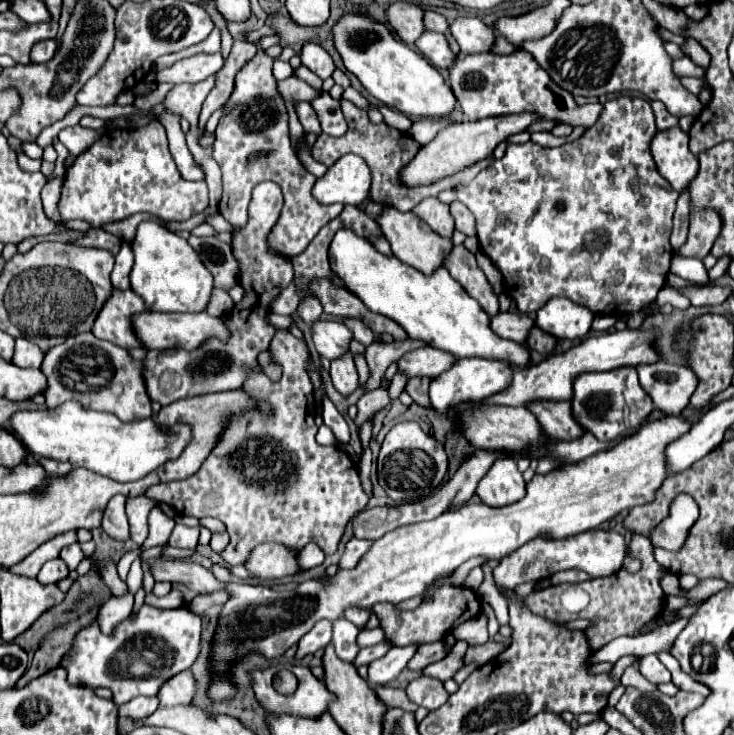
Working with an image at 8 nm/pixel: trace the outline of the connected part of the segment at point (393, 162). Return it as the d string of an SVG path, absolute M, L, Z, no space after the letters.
M342 100L342 112L344 112L344 118L346 118L346 122L348 122L348 132L346 132L344 136L340 136L340 138L326 136L326 134L318 136L318 140L316 140L314 148L312 148L314 160L318 160L318 162L322 162L322 164L326 164L326 166L332 166L338 158L342 158L342 156L348 154L348 152L350 152L350 154L358 154L360 158L366 160L368 168L374 170L374 184L370 186L370 198L376 200L376 202L386 202L386 204L394 206L394 208L400 210L400 212L412 210L422 198L426 198L426 196L436 196L440 190L448 190L448 188L454 188L454 186L466 186L480 170L484 170L484 168L490 164L490 158L488 158L488 160L482 160L480 164L474 164L472 168L466 168L464 172L458 172L456 176L444 178L442 182L436 182L436 184L432 184L432 186L414 188L414 190L412 190L412 188L404 188L404 186L398 182L398 172L400 172L400 168L402 168L404 164L408 164L408 162L416 156L420 144L418 144L414 138L410 138L408 134L404 134L404 132L400 132L400 130L396 130L396 128L390 128L390 126L384 124L384 122L382 122L382 124L372 124L370 118L368 118L368 114L366 114L366 110L356 108L356 106L354 106L352 102L348 102L348 100Z

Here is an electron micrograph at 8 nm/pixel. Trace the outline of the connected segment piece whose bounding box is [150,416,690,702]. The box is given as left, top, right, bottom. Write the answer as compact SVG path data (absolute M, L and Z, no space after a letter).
M680 416L646 424L640 432L636 432L636 436L626 438L612 450L592 454L576 464L564 464L548 474L534 474L534 478L526 484L526 496L520 502L502 508L492 508L482 502L464 504L458 510L448 510L430 522L396 528L396 532L388 532L384 538L378 538L360 558L356 568L338 568L334 576L306 580L298 584L294 592L278 594L262 584L220 582L208 568L182 560L156 560L150 570L156 582L180 582L198 594L216 590L226 590L230 594L230 598L222 604L218 628L212 638L212 680L208 686L208 698L212 702L226 702L240 690L232 680L234 662L252 652L262 654L266 660L274 660L288 648L296 646L318 620L338 620L344 616L346 608L372 610L372 606L380 602L398 604L402 600L422 596L428 586L436 582L436 578L450 574L470 558L484 556L488 560L502 560L538 536L548 536L550 540L572 538L586 530L598 528L622 510L630 510L636 504L652 500L656 488L666 478L664 448L688 428L690 426Z

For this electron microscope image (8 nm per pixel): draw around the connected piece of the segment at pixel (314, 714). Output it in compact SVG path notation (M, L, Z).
M290 664L288 670L298 678L298 690L294 694L290 694L290 696L282 696L282 694L278 694L274 690L274 686L272 686L272 668L254 674L254 692L256 692L258 702L264 706L264 710L270 712L270 714L274 714L274 716L290 714L290 716L302 716L302 718L320 718L324 712L328 712L328 706L336 700L336 696L332 692L328 692L326 684L322 680L318 680L310 672L310 668Z

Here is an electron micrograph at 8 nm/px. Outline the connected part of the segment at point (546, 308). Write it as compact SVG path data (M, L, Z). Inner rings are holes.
M550 298L536 312L536 326L556 338L584 338L590 332L594 314L580 304L572 304L564 298Z

